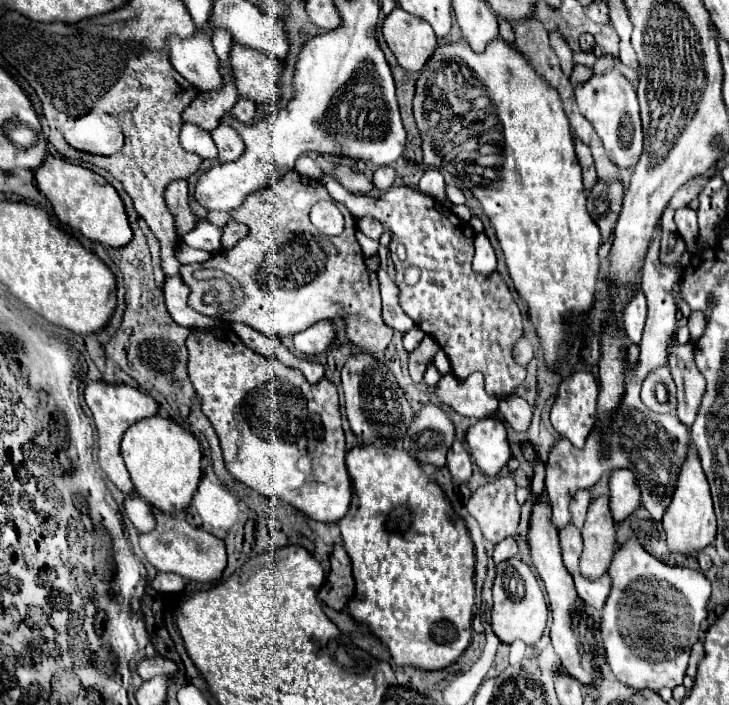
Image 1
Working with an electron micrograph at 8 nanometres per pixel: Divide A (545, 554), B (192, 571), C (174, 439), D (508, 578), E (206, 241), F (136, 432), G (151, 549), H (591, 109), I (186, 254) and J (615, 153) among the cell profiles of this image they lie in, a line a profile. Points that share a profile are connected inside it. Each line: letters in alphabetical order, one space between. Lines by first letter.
A
B G
C F
D
E
H J
I

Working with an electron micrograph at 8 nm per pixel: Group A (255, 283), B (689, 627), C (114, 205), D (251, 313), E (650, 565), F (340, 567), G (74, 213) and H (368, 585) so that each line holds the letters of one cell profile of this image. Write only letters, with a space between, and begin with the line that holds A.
A D
B E
C G
F
H

